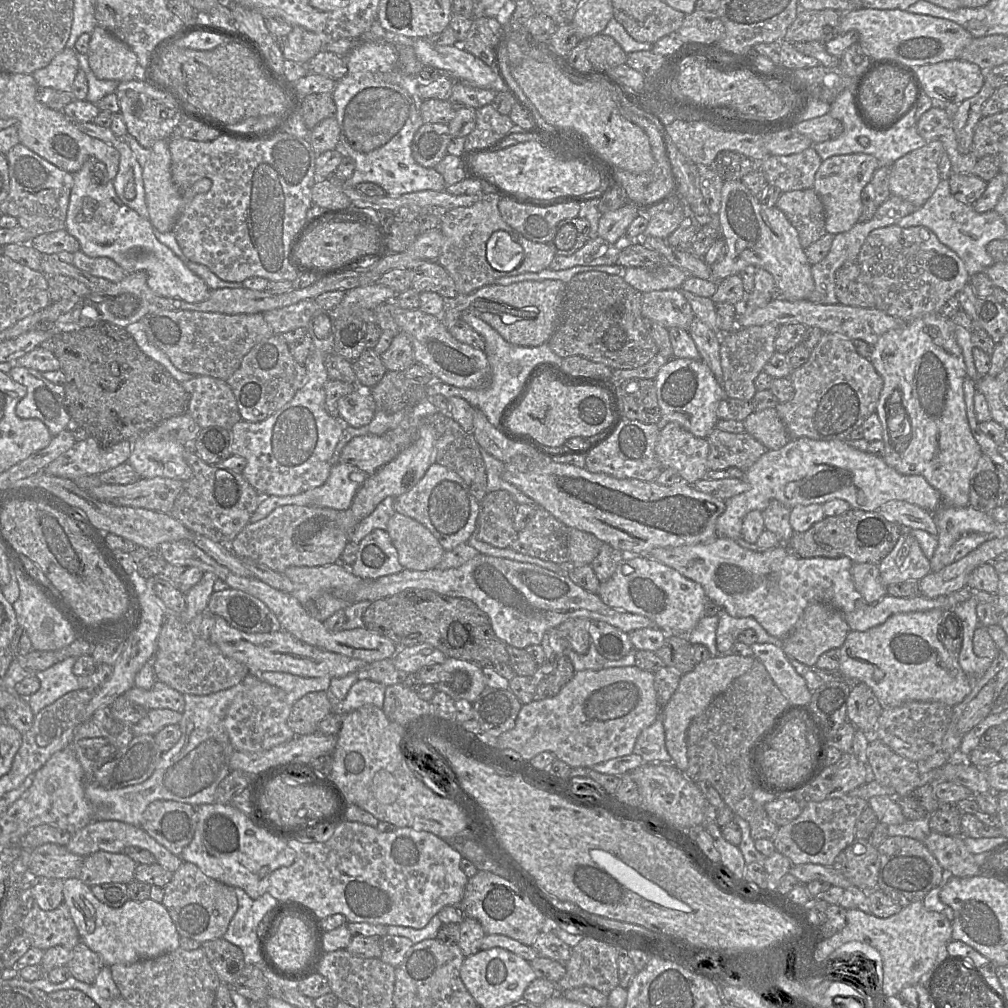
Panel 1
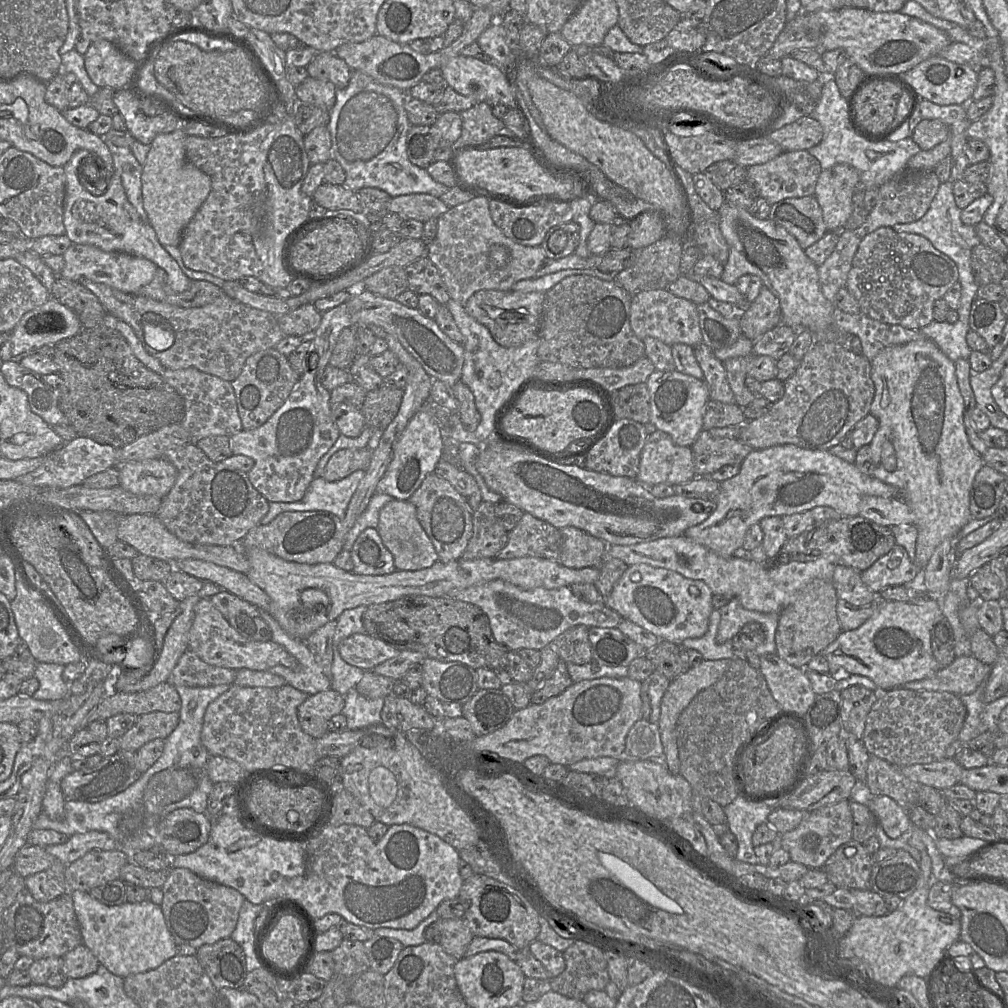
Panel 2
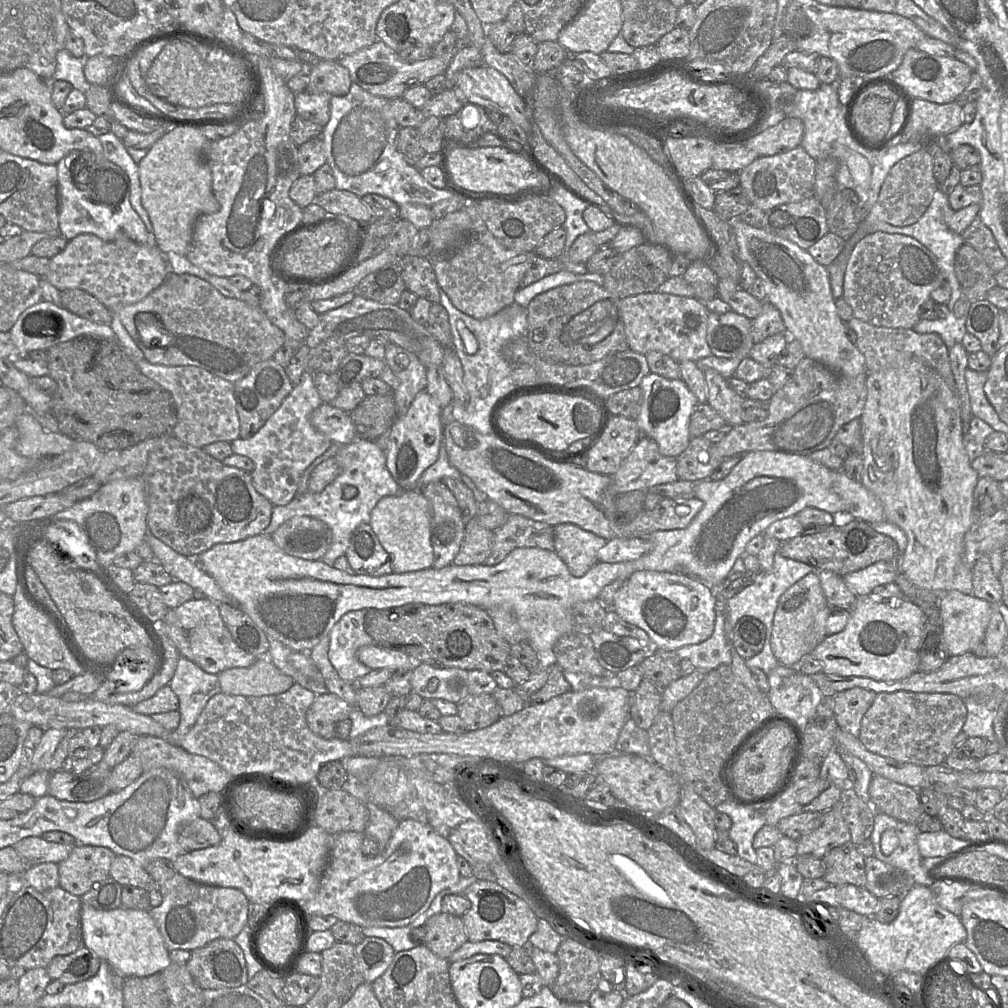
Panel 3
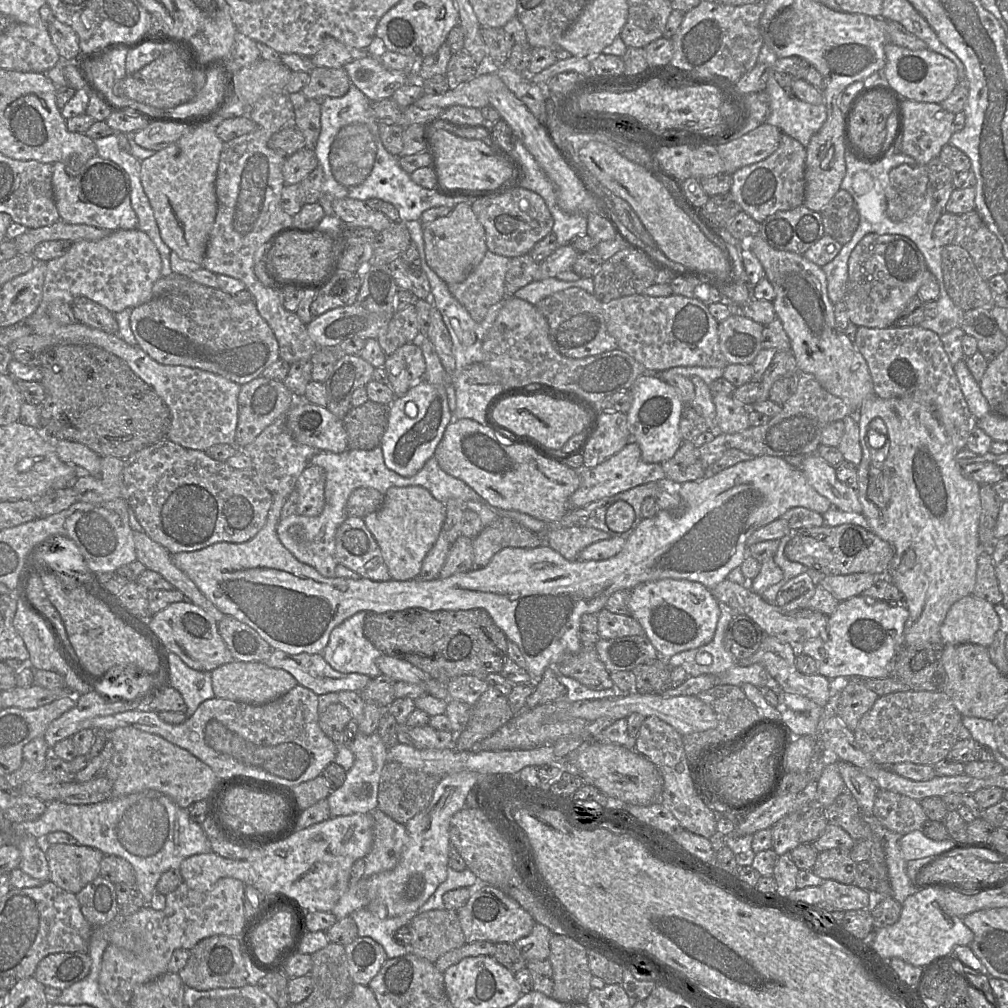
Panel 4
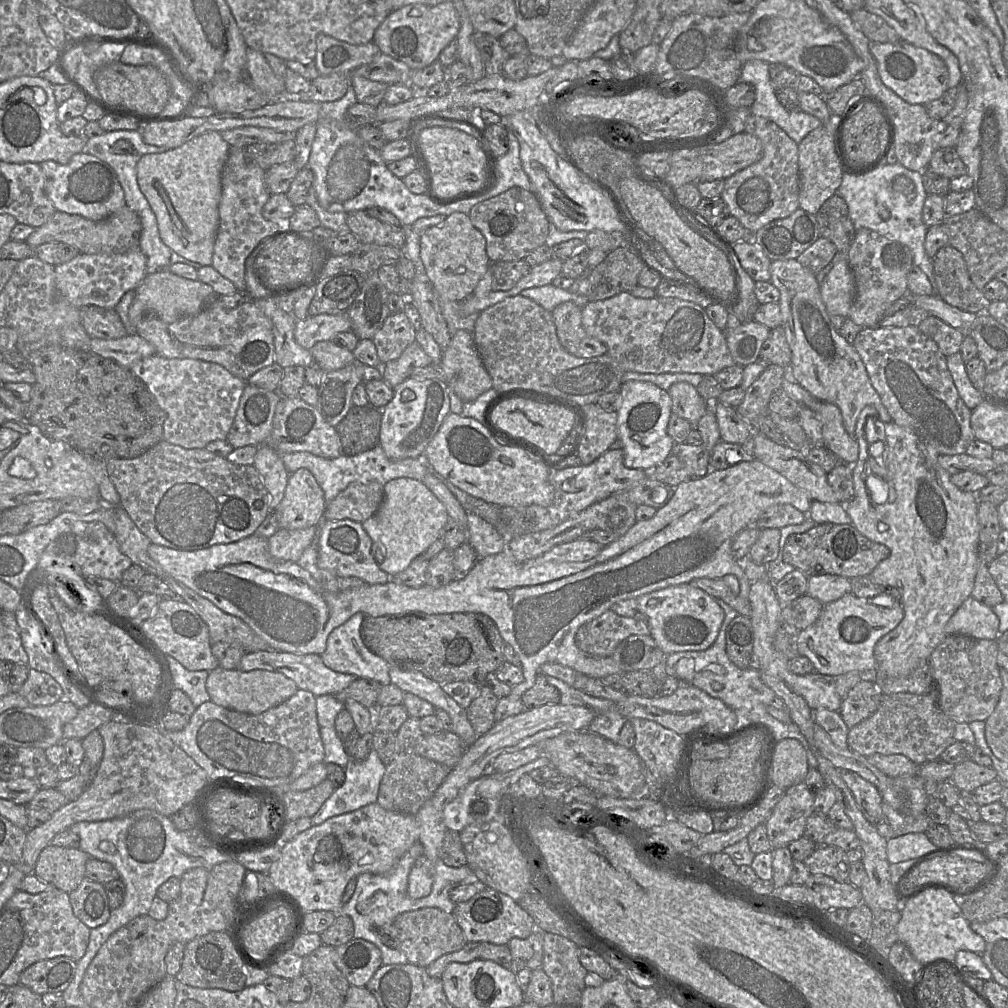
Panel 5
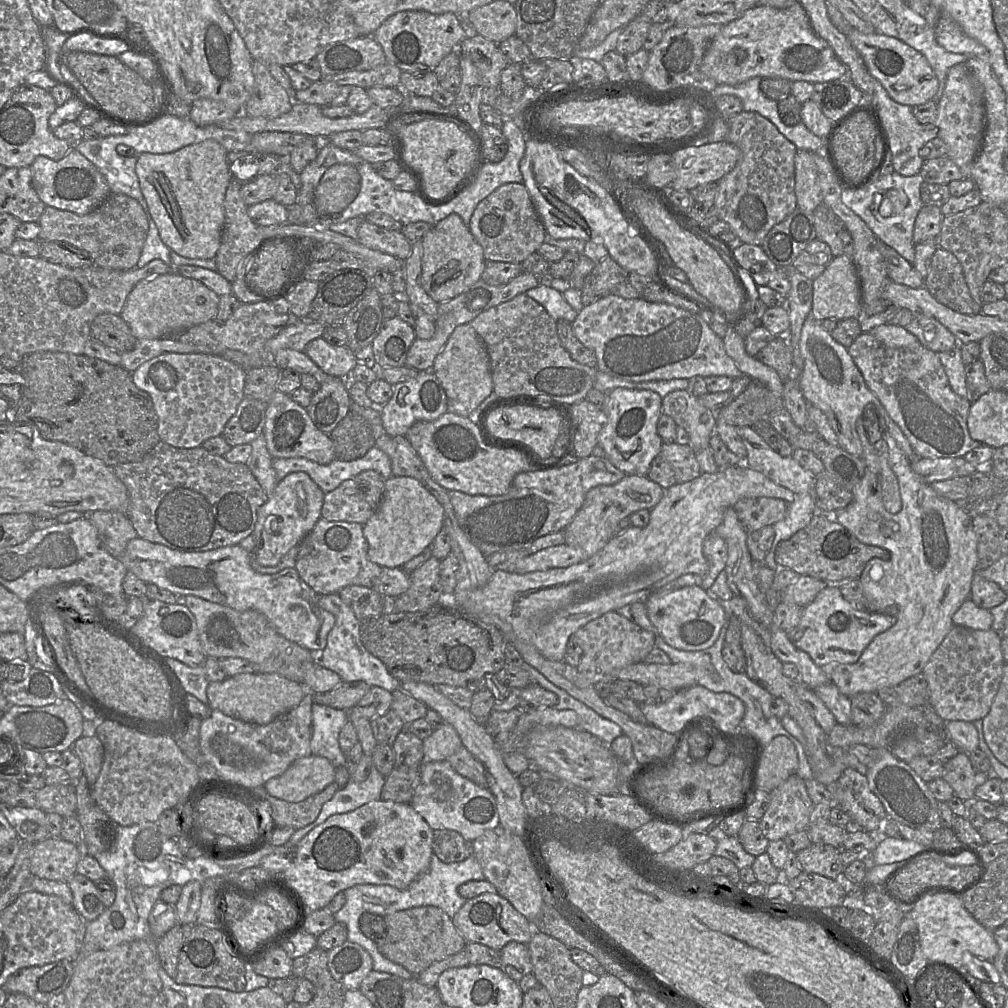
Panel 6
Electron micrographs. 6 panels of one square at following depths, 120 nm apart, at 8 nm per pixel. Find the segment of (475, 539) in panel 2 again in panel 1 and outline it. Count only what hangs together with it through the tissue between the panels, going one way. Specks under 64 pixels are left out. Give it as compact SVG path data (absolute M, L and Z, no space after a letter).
M505 490L487 493L477 518L479 540L497 548L508 548L516 540L514 516L519 504Z

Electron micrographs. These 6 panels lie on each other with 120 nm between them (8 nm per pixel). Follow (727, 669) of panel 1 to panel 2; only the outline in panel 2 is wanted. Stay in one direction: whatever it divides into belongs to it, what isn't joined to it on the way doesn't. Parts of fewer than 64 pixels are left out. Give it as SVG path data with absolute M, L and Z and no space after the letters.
M731 659L702 660L700 664L690 667L684 673L670 681L660 704L660 717L658 729L663 747L663 762L672 774L680 774L680 762L676 744L676 722L682 711L689 705L692 699L702 690L716 683L727 671Z

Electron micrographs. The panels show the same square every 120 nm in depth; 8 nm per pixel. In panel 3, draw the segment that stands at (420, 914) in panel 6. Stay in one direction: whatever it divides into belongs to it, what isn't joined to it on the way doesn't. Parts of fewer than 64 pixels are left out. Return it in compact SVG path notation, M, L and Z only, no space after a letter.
M440 912L430 917L424 926L426 929L424 945L441 958L449 959L453 952L469 941L461 916Z

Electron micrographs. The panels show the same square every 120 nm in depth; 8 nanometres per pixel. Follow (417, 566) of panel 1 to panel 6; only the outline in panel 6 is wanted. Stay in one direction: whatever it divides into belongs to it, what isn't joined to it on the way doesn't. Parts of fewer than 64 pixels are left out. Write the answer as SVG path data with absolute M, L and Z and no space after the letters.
M392 476L385 481L382 500L370 519L363 525L368 543L368 559L384 568L401 568L406 562L429 548L443 527L444 510L436 498L414 478Z

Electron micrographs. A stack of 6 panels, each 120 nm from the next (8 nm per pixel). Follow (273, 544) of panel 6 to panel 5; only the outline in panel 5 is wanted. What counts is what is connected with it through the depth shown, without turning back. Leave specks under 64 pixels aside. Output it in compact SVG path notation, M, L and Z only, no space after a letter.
M300 468L289 475L283 499L273 512L280 529L305 529L321 524L326 504L312 473Z

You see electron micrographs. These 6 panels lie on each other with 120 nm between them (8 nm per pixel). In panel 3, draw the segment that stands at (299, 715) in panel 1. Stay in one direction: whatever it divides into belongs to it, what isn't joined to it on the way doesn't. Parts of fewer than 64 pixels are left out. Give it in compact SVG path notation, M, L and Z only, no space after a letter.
M326 692L316 695L306 712L306 722L309 729L324 739L335 736L335 725L349 718L351 707L337 695Z

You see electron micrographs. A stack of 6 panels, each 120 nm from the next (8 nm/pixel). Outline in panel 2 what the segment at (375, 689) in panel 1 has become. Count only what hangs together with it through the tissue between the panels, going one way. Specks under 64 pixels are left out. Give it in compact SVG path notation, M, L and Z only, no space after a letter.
M355 687L344 695L342 715L346 717L347 729L357 730L381 723L384 698L368 699L358 693Z

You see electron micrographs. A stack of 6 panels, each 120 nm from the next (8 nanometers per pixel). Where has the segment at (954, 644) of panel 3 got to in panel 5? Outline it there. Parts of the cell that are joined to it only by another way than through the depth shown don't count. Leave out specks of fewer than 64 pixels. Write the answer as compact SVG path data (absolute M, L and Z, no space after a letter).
M973 597L967 598L945 626L946 635L961 634L976 639L997 640L999 618L988 607Z

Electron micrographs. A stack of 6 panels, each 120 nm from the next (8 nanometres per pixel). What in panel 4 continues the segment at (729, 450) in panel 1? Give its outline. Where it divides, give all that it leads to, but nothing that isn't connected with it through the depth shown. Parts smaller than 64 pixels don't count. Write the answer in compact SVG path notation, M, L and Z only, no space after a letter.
M683 442L675 455L661 466L666 479L677 484L705 477L706 468L700 459L699 447L692 442Z

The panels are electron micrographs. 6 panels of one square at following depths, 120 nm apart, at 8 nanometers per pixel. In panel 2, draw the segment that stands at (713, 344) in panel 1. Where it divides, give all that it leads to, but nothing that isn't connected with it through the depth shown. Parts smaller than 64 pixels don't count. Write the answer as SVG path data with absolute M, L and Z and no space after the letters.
M701 343L694 347L694 354L704 374L703 381L708 387L710 400L726 404L735 403L724 365L715 357L714 351Z

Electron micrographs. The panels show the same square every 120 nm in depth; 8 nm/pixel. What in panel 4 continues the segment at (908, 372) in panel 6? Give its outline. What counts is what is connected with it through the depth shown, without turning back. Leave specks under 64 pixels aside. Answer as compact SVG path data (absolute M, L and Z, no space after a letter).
M920 326L857 328L855 346L867 362L874 394L882 399L920 398L930 404L933 416L940 422L958 451L966 448L977 419L970 412L959 381L940 336Z

